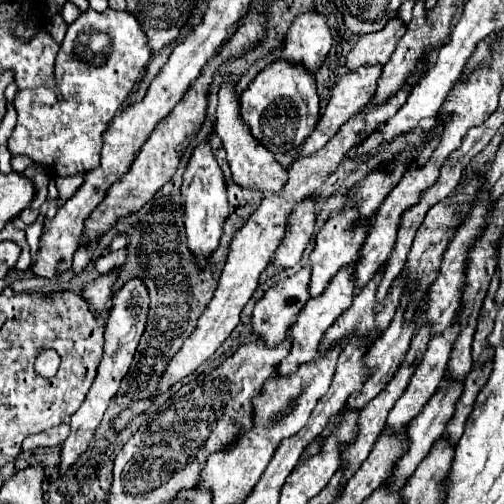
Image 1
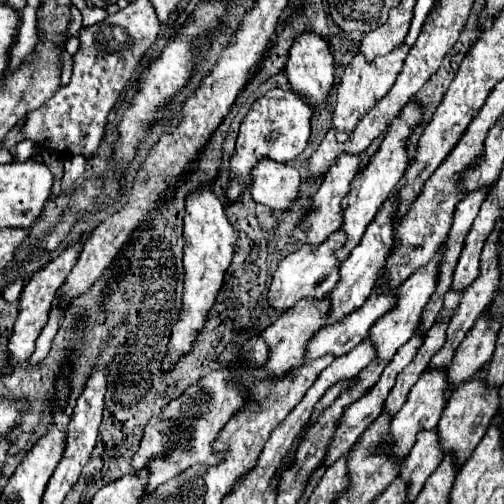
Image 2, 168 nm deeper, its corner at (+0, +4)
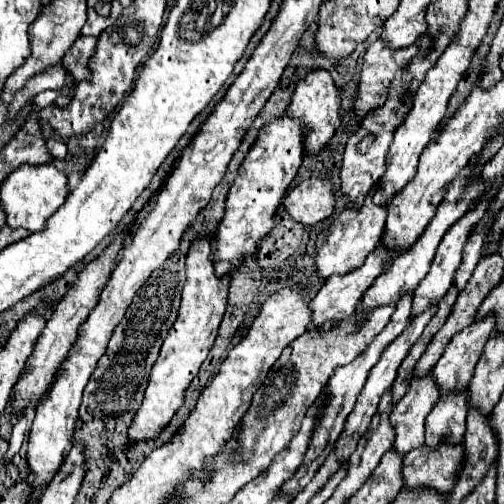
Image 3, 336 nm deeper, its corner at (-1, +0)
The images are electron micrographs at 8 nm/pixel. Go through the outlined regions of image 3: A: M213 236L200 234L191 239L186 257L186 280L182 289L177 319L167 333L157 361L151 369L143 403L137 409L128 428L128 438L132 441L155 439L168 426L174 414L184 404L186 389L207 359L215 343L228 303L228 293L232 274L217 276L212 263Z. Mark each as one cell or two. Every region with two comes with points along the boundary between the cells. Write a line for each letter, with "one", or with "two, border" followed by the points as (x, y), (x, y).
A: one

